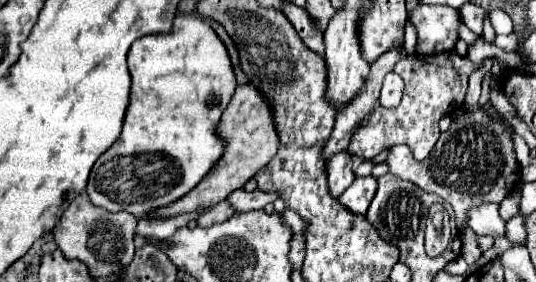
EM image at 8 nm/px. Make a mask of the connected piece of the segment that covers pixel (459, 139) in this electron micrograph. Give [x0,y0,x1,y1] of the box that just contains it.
[384,111,520,229]

